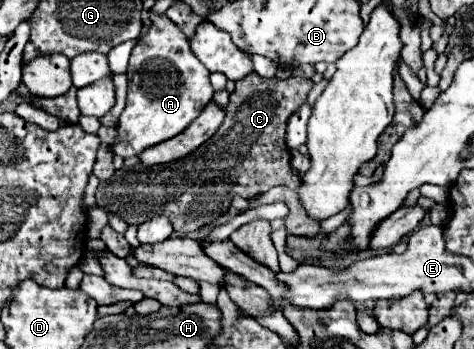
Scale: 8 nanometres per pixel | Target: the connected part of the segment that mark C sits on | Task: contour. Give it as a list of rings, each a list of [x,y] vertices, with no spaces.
[[[250,73],[248,77],[236,81],[236,89],[230,95],[230,103],[226,107],[226,119],[220,129],[192,155],[164,163],[154,167],[124,166],[116,170],[111,181],[106,181],[96,191],[96,205],[110,215],[118,215],[128,225],[140,225],[152,217],[168,217],[176,235],[186,235],[196,231],[208,223],[212,223],[222,211],[228,209],[232,195],[242,195],[252,199],[260,193],[266,193],[274,185],[286,185],[290,189],[300,187],[300,179],[290,171],[290,149],[286,145],[286,125],[288,119],[296,113],[296,109],[306,101],[308,91],[312,89],[312,79],[290,77],[280,81],[278,77],[260,77],[258,73]]]

